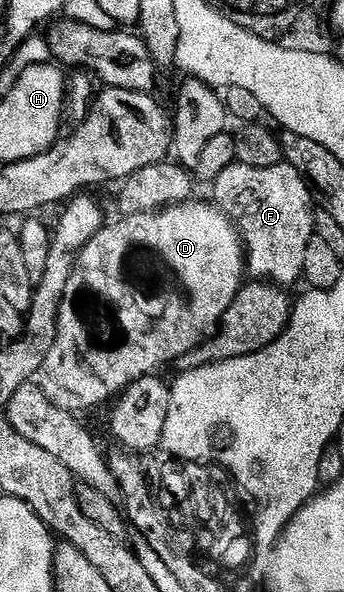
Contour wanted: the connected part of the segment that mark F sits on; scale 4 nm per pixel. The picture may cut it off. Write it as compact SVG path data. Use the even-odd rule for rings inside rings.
M237 162L226 170L222 170L220 175L215 177L214 184L216 184L217 196L215 199L221 205L229 204L224 206L230 209L231 215L238 221L239 231L246 243L247 271L251 275L253 272L256 275L253 277L261 281L281 286L289 286L288 284L296 284L302 280L307 266L307 250L310 242L317 235L316 214L318 211L317 205L312 205L314 192L304 173L287 163L255 168Z

